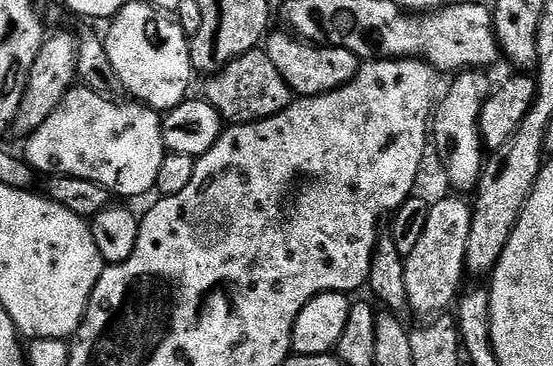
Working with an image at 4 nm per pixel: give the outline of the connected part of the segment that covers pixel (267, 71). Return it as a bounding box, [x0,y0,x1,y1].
[202,49,294,125]

